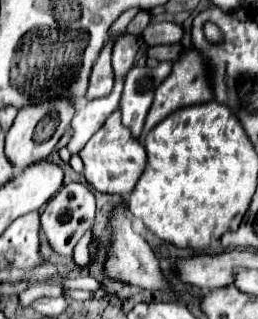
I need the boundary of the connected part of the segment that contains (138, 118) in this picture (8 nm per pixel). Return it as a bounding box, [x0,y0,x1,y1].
[119,61,171,137]

